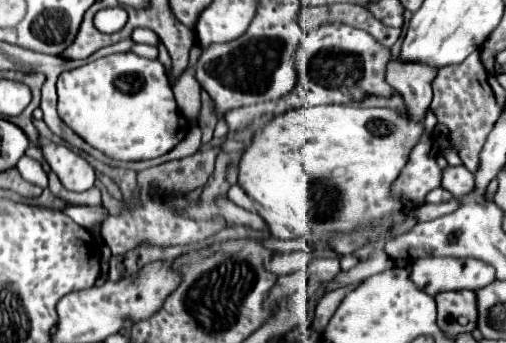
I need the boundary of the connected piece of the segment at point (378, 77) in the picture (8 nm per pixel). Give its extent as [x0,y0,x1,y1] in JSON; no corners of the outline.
[279,23,395,113]

